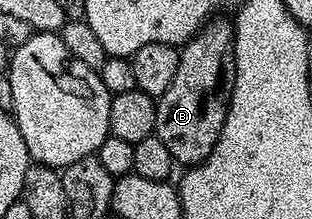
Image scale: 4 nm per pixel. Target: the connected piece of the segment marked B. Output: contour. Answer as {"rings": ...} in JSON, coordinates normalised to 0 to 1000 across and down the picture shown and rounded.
{"rings":[[[670,91],[667,110],[577,224],[571,324],[558,379],[500,470],[500,598],[494,621],[532,653],[567,758],[644,753],[712,616],[724,562],[731,475],[756,356],[756,237],[750,233],[750,114],[740,91]]]}

